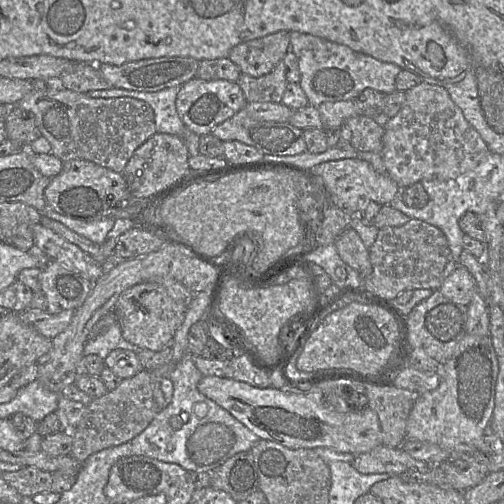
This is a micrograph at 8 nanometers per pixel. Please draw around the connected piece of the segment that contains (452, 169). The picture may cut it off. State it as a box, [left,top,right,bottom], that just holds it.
[382,81,490,189]

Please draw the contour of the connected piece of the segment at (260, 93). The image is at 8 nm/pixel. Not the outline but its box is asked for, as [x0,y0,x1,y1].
[236,60,288,103]

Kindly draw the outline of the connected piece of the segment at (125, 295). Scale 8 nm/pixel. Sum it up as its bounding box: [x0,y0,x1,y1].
[113,282,187,351]

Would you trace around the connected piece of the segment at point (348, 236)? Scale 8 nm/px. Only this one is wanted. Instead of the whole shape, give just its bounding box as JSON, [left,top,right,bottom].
[335,228,372,278]

